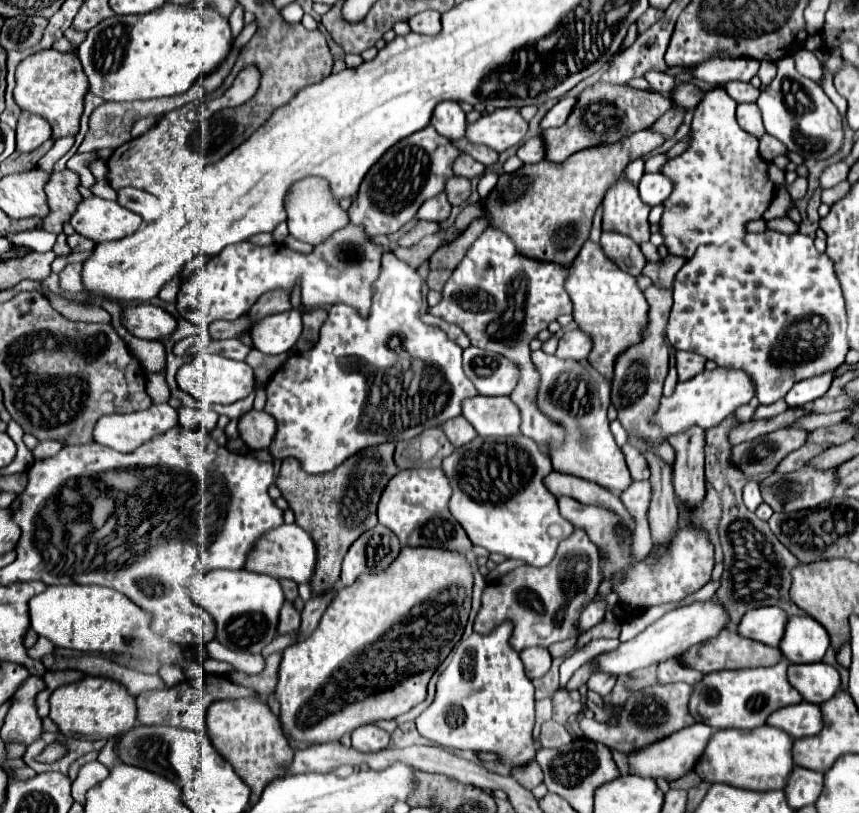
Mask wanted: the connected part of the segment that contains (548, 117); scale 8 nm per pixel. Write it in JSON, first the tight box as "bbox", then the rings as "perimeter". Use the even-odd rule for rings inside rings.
{"bbox":[541,96,577,130],"perimeter":[[[563,96],[563,98],[545,114],[545,118],[541,120],[541,128],[547,130],[547,128],[555,128],[555,126],[565,124],[565,118],[569,118],[569,110],[573,110],[573,102],[577,102],[575,96]]]}

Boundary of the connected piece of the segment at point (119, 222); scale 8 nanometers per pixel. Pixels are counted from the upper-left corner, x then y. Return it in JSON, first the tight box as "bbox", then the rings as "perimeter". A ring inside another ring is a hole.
{"bbox":[71,196,143,244],"perimeter":[[[97,196],[83,200],[71,218],[75,232],[95,244],[135,234],[141,224],[143,220],[139,214],[123,208],[119,202],[109,202]]]}

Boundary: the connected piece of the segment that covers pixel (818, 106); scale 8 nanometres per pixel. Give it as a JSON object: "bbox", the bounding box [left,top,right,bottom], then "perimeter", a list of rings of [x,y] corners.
{"bbox":[757,58,843,160],"perimeter":[[[781,58],[775,62],[777,76],[761,92],[757,106],[763,114],[767,134],[779,138],[791,152],[803,158],[829,160],[843,148],[843,118],[821,86],[795,70],[795,58]]]}

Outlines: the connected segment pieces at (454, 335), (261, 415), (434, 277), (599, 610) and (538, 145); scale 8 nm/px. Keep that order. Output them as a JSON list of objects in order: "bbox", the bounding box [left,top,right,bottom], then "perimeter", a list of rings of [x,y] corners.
[{"bbox":[435,318,469,348],"perimeter":[[[435,318],[435,326],[439,326],[441,330],[445,330],[445,334],[447,334],[453,342],[457,342],[461,348],[467,348],[467,346],[469,346],[469,338],[465,336],[465,332],[463,332],[459,326],[449,324],[449,322],[441,320],[441,318]]]},{"bbox":[239,410,275,450],"perimeter":[[[249,410],[239,418],[239,436],[251,450],[269,448],[275,434],[275,420],[267,412]]]},{"bbox":[427,270,451,292],"perimeter":[[[433,270],[433,272],[429,272],[429,276],[427,276],[427,286],[429,286],[429,290],[441,292],[441,288],[443,288],[445,282],[449,280],[449,276],[451,276],[451,270]]]},{"bbox":[577,600,605,632],"perimeter":[[[599,600],[599,602],[591,602],[583,612],[581,612],[581,618],[577,620],[577,630],[585,632],[589,628],[593,628],[595,624],[599,624],[605,616],[605,600]]]},{"bbox":[517,132,545,164],"perimeter":[[[541,132],[533,138],[529,138],[519,150],[517,150],[517,156],[521,158],[521,162],[525,164],[535,164],[535,162],[541,162],[545,160],[545,142],[541,138]]]}]

